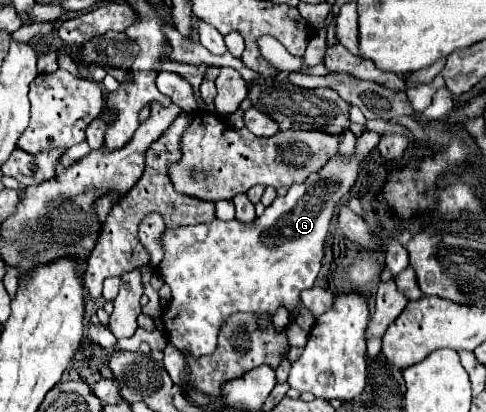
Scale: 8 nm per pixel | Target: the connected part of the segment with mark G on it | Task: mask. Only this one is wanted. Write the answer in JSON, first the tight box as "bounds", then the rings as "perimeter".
{"bounds":[157,132,381,358],"perimeter":[[[365,132],[361,138],[357,138],[357,154],[351,162],[343,162],[337,154],[319,172],[311,174],[307,182],[291,186],[285,196],[277,196],[273,204],[267,206],[265,212],[249,224],[239,220],[213,220],[211,224],[179,226],[175,230],[165,230],[161,234],[161,246],[165,256],[157,266],[157,272],[171,288],[171,300],[163,314],[163,326],[169,336],[169,344],[175,346],[179,352],[201,358],[215,352],[219,330],[227,322],[229,314],[249,312],[257,316],[257,324],[261,328],[267,328],[279,306],[285,306],[289,312],[293,312],[301,302],[301,292],[311,288],[319,274],[329,222],[341,198],[353,186],[359,172],[359,162],[379,144],[379,138],[381,134],[377,132]]]}

